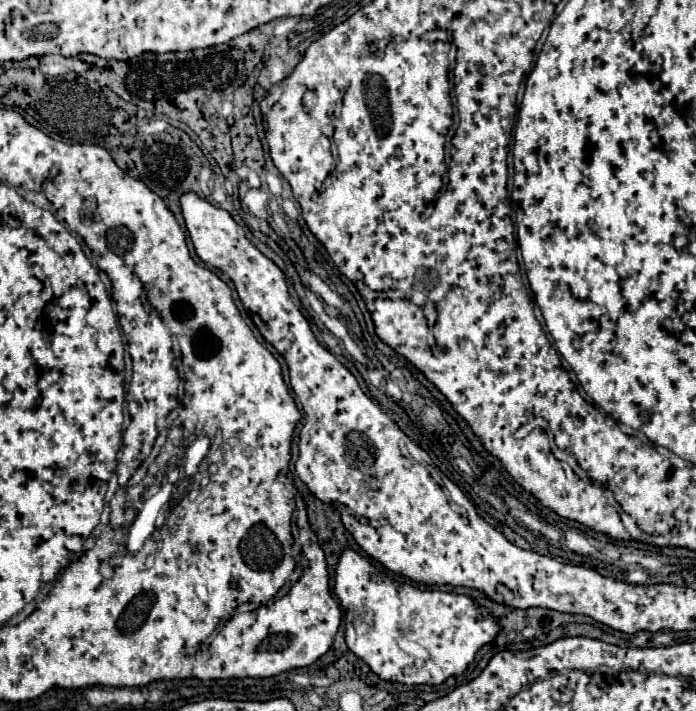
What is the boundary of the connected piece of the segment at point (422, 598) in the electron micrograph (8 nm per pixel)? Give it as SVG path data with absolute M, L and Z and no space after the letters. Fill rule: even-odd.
M344 549L340 553L334 573L334 593L346 611L348 649L366 661L368 667L384 681L398 681L408 685L440 685L448 677L462 675L474 661L478 649L490 643L502 629L500 621L486 607L480 607L472 597L398 583L386 573L380 573L370 561L352 549Z

